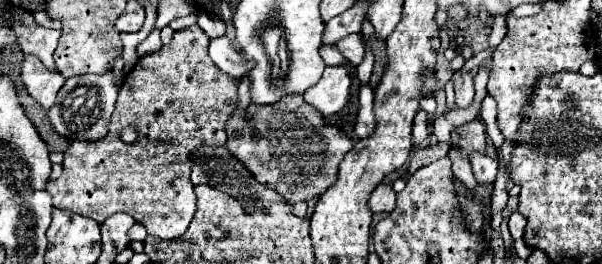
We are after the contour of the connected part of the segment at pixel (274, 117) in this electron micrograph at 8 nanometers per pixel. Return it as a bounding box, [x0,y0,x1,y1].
[226,95,352,203]

